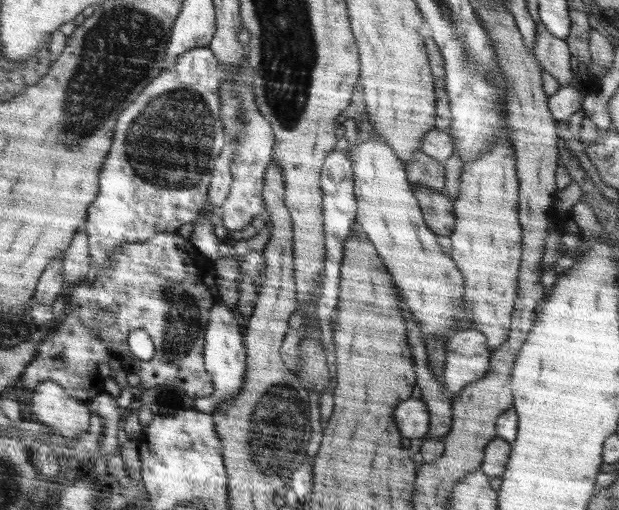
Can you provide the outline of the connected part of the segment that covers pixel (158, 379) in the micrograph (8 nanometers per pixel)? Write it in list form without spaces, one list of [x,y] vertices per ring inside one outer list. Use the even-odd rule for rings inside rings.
[[[177,232],[160,233],[149,241],[129,243],[119,246],[119,248],[113,252],[113,258],[110,262],[107,274],[98,275],[93,282],[84,280],[82,283],[79,283],[71,289],[66,299],[67,311],[75,313],[88,327],[93,327],[96,330],[96,333],[107,343],[107,346],[109,346],[111,356],[116,358],[122,364],[123,370],[126,374],[137,374],[137,376],[141,378],[141,384],[143,384],[145,388],[153,388],[153,386],[159,386],[159,384],[173,384],[175,387],[187,392],[187,396],[191,396],[193,399],[211,396],[211,393],[214,392],[214,382],[212,376],[204,366],[204,334],[207,332],[207,320],[211,317],[212,306],[216,305],[215,302],[221,303],[219,302],[219,292],[217,292],[215,280],[213,280],[213,272],[215,272],[215,270],[213,270],[213,262],[211,262],[211,260],[205,260],[205,256],[192,246],[189,239],[184,239]],[[99,311],[111,311],[112,315],[115,315],[114,323],[111,326],[100,324],[98,318],[96,318]],[[139,329],[147,332],[151,337],[151,340],[154,342],[154,356],[150,360],[140,360],[129,353],[130,349],[128,348],[127,342],[129,333],[132,330]]]

